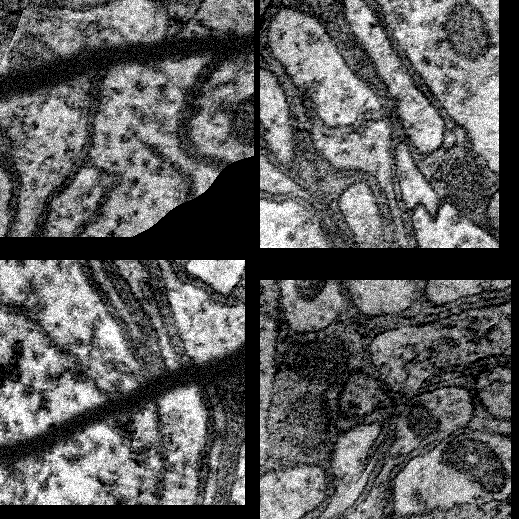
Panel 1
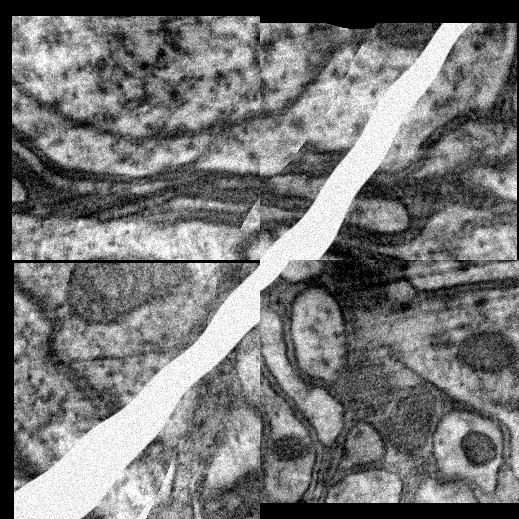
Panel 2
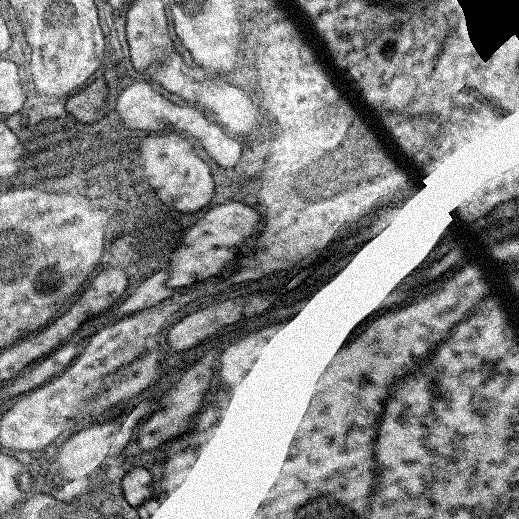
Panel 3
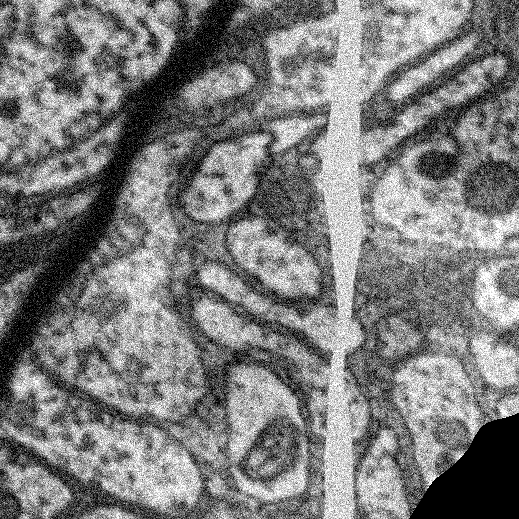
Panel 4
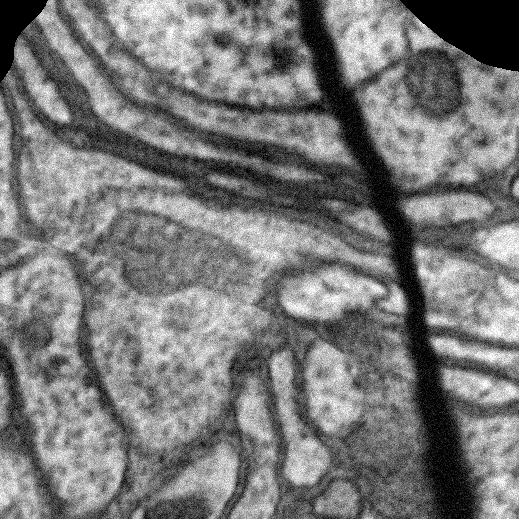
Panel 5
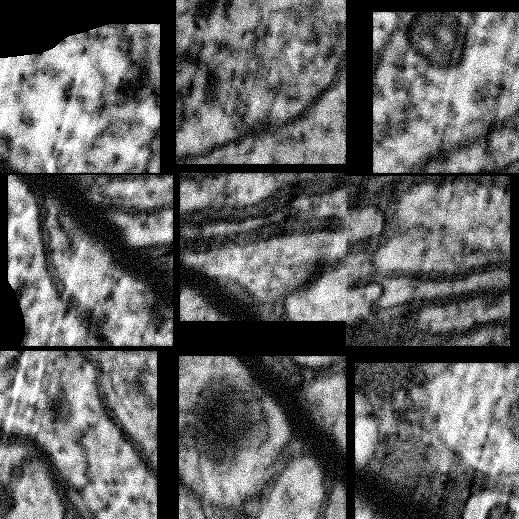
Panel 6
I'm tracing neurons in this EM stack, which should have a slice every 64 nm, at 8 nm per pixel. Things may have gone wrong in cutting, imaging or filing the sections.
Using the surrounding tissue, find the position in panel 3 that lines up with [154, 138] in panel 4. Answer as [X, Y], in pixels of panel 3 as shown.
[271, 274]

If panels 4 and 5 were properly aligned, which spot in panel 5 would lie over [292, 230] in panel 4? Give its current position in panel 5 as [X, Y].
[362, 374]

